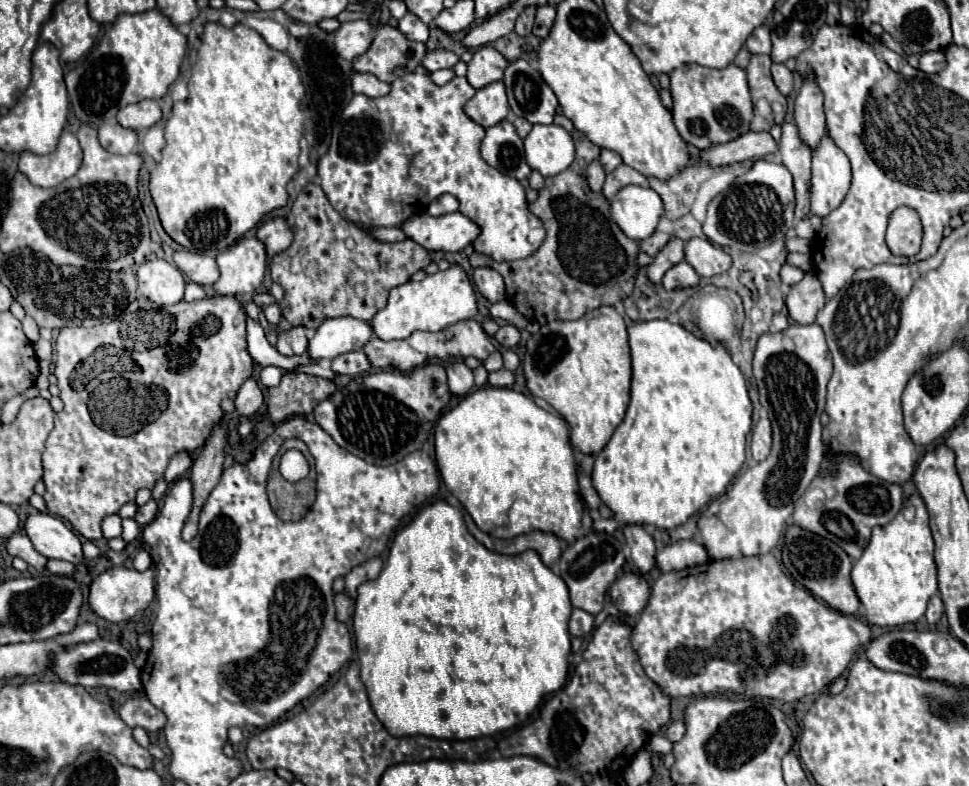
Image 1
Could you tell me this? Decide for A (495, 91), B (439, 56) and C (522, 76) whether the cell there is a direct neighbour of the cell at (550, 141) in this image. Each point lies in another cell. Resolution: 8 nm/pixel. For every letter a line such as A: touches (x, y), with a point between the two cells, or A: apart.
A: apart
B: apart
C: touches (542, 124)

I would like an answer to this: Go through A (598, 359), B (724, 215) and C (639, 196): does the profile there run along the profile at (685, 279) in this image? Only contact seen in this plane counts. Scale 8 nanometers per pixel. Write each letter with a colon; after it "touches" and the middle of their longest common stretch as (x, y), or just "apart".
A: apart
B: apart
C: apart

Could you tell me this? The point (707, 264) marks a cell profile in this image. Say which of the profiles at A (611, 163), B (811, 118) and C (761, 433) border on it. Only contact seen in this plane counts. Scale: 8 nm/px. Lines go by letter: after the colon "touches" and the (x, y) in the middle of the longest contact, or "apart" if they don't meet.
A: apart
B: apart
C: apart

